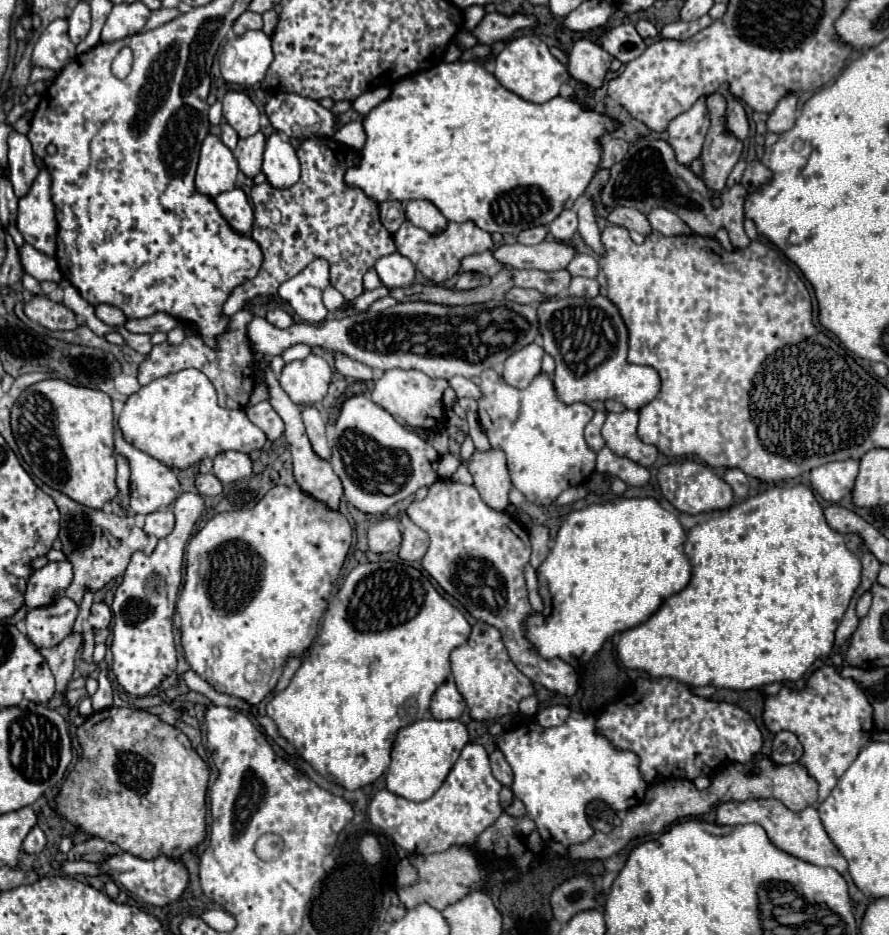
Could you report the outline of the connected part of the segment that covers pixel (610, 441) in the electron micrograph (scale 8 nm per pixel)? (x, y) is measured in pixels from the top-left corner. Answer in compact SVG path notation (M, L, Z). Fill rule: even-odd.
M635 411L607 413L607 421L601 429L601 435L613 453L627 457L643 467L653 465L657 459L657 447L645 445L637 437L637 413Z

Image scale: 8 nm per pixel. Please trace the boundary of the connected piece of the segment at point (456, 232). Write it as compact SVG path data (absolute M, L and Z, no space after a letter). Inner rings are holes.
M405 221L399 231L393 235L395 237L395 245L397 251L401 255L405 255L407 259L411 259L411 263L415 265L415 269L429 281L435 285L445 283L447 279L451 279L453 275L459 273L461 269L461 261L467 255L477 255L483 251L489 251L495 247L495 241L491 237L491 233L479 229L473 221L465 221L465 223L449 223L447 229L439 235L431 235L425 229L415 227L411 221Z

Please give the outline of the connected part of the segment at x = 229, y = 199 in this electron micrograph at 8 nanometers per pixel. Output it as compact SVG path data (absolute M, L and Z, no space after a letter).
M243 189L219 193L215 197L215 205L233 231L237 231L241 235L251 233L251 229L253 229L253 209L251 209Z

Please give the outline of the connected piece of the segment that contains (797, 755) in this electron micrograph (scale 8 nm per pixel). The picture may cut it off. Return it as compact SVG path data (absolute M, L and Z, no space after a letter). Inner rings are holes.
M779 731L773 741L773 761L775 763L797 763L803 755L803 745L791 731Z

